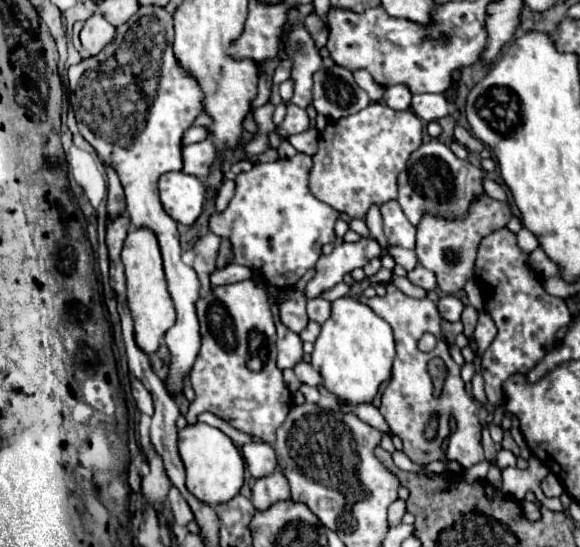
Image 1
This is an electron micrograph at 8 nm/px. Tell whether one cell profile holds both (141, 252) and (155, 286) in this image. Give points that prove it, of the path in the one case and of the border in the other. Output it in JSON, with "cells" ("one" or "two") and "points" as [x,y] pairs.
{"cells":"one","points":[[142,272]]}

